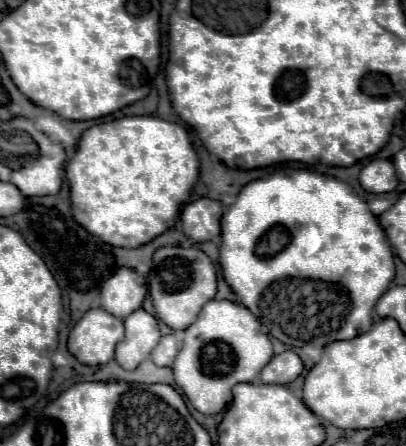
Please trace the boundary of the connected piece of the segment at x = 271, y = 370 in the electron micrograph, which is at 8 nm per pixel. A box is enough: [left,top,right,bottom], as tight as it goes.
[260,350,304,384]

